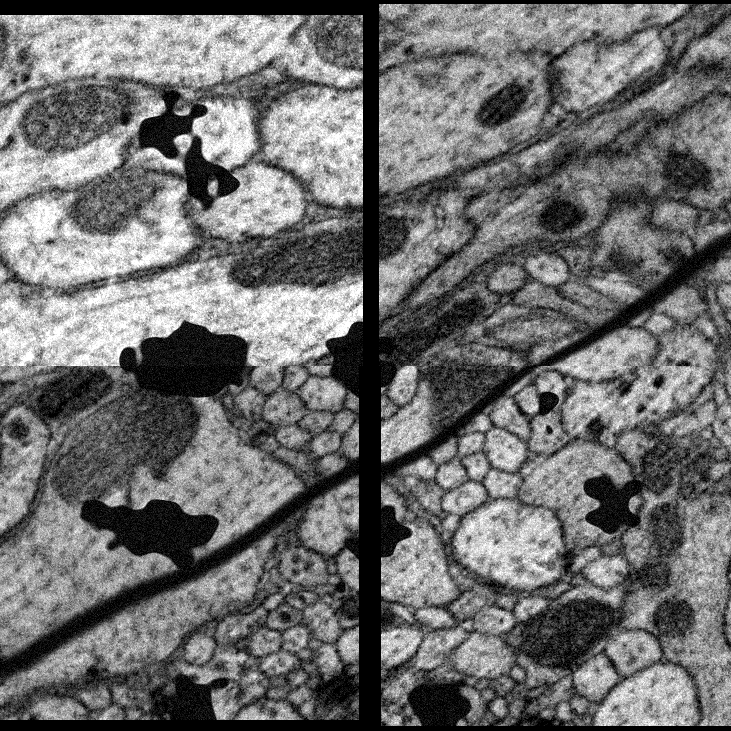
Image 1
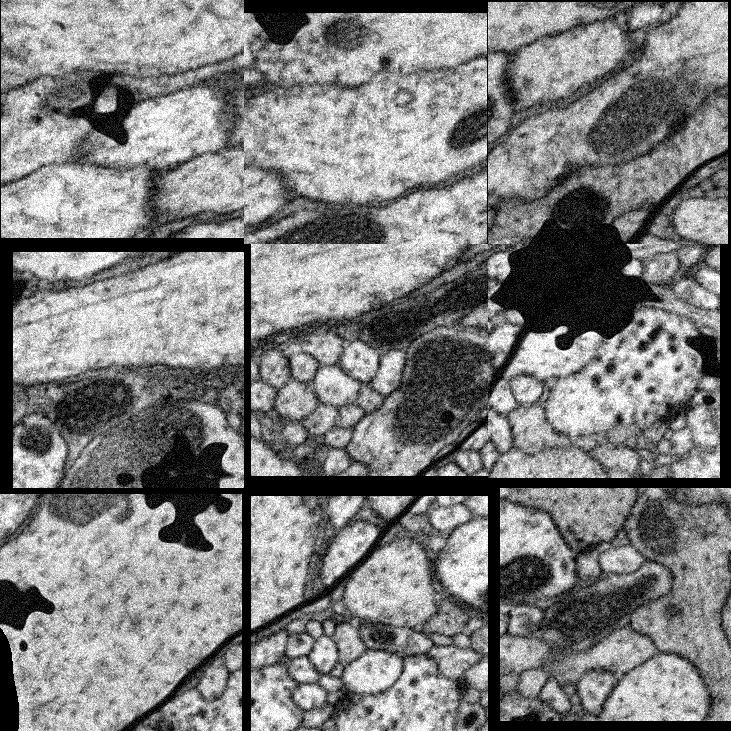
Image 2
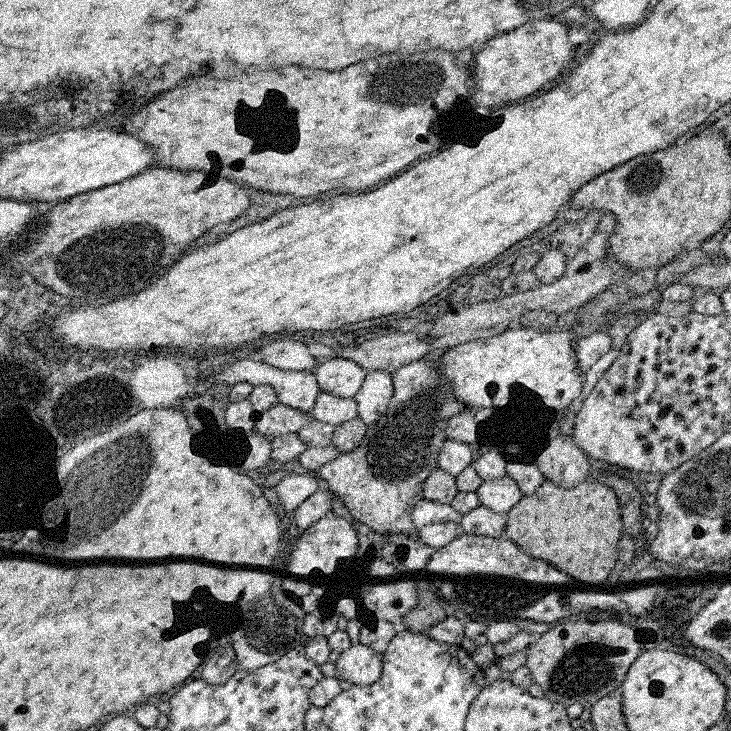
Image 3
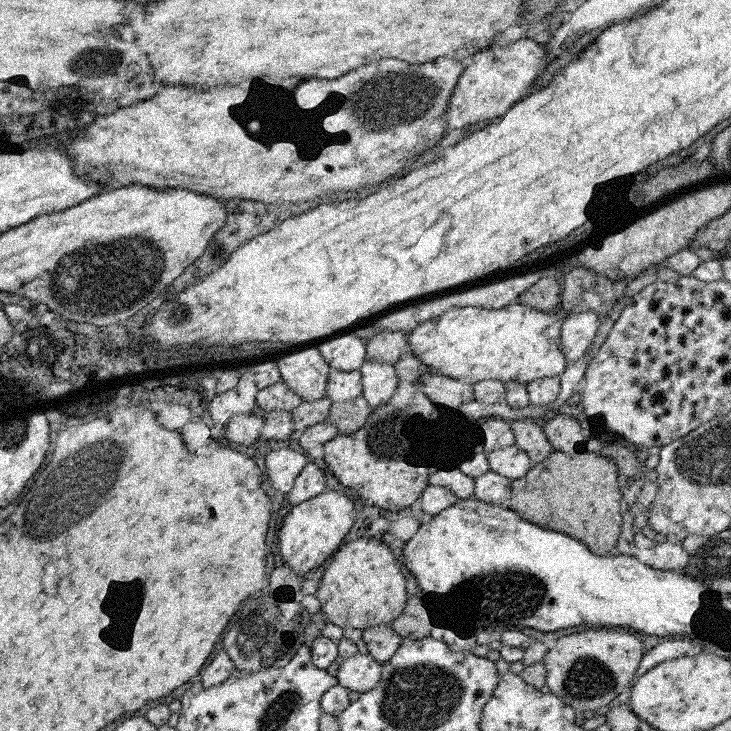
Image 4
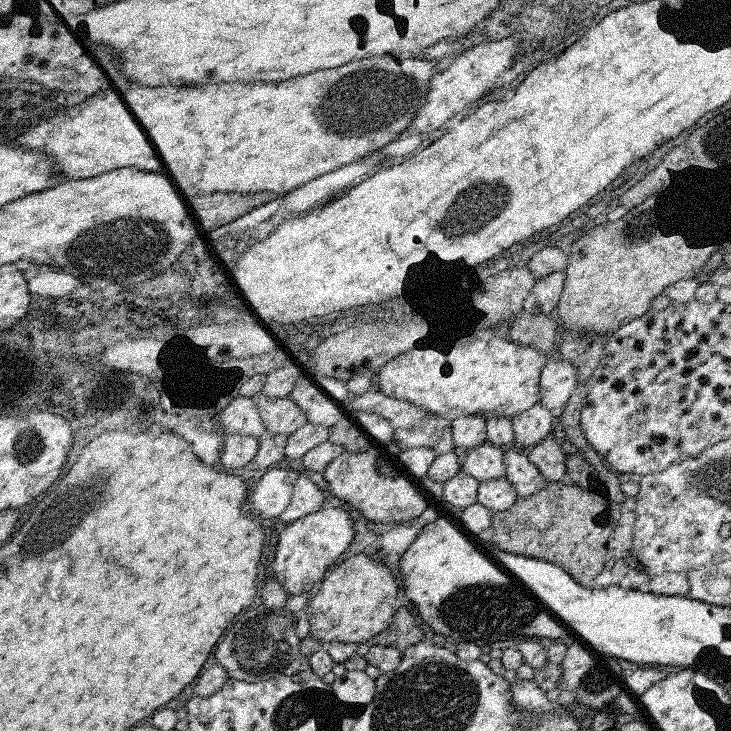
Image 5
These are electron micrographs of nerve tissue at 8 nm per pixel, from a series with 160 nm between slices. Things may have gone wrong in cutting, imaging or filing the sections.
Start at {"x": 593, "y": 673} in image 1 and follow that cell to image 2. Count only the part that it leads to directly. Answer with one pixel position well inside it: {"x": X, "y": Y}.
{"x": 594, "y": 689}

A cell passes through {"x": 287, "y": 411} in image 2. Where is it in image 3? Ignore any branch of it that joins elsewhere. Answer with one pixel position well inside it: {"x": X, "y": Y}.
{"x": 279, "y": 419}

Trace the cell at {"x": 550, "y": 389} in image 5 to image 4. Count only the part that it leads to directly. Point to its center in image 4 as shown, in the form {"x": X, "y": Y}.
{"x": 578, "y": 331}

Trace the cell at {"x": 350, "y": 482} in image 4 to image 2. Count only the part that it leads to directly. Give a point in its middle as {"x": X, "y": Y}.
{"x": 451, "y": 373}

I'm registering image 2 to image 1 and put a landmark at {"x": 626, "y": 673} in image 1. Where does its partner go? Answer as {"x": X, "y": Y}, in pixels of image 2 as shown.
{"x": 623, "y": 670}

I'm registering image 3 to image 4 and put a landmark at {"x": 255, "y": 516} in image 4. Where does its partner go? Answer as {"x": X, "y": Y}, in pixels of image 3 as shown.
{"x": 252, "y": 546}

